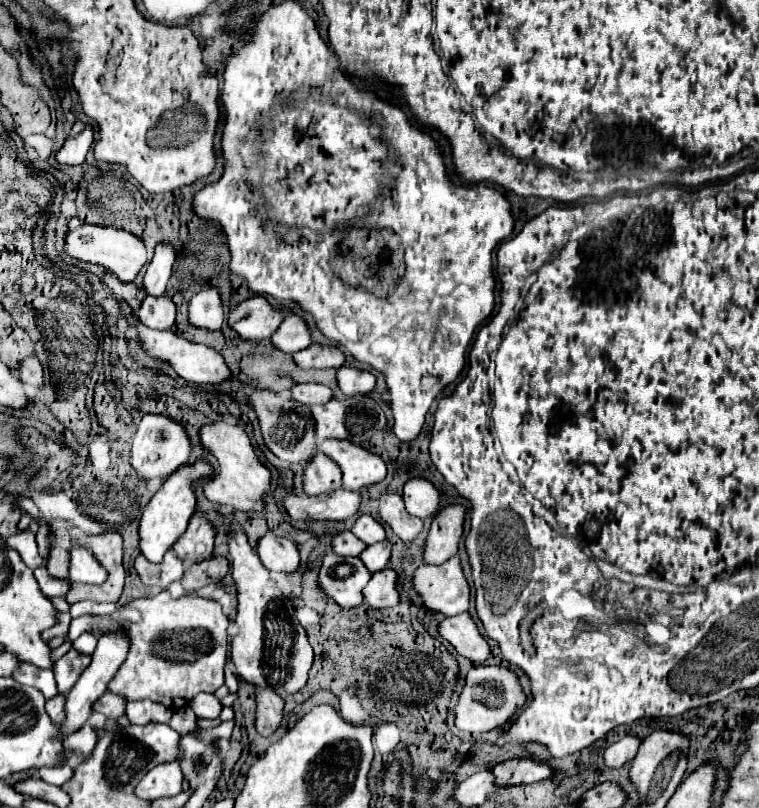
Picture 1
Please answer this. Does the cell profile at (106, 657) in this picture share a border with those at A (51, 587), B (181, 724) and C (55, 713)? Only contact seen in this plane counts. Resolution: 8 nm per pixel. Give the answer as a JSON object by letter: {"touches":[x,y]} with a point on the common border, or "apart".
{"A":"apart","B":"apart","C":{"touches":[63,709]}}

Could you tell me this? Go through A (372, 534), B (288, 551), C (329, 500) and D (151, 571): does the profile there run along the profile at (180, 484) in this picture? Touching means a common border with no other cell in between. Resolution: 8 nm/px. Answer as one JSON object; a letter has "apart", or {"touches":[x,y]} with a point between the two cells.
{"A":"apart","B":"apart","C":"apart","D":{"touches":[150,560]}}

